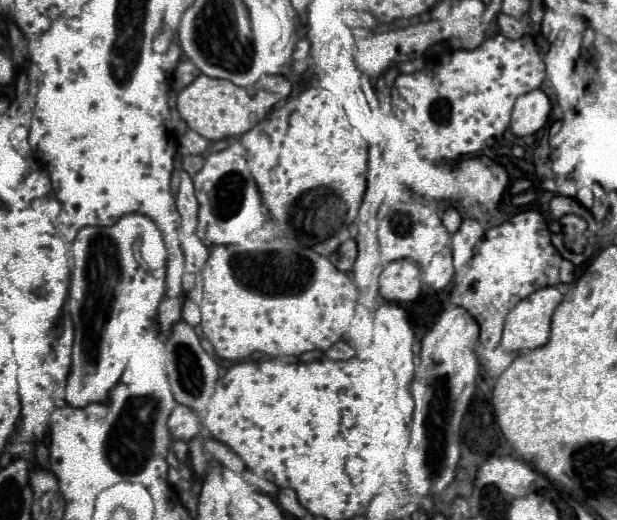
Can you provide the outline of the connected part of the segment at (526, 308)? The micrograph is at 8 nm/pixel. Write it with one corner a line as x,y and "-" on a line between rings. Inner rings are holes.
554,286
536,290
524,298
506,316
500,348
506,352
522,352
544,346
550,336
552,312
560,302
562,294

